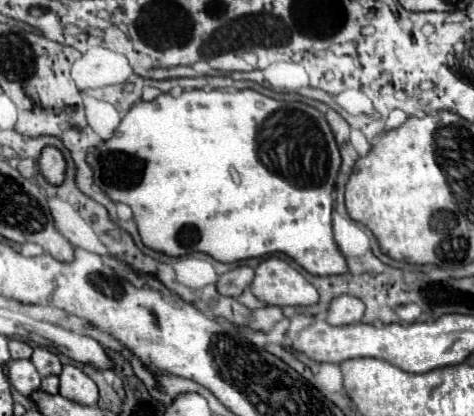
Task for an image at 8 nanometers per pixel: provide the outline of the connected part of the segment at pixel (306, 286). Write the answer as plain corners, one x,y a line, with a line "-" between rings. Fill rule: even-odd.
267,258
255,268
251,292
271,306
311,306
317,304
319,292
281,258

